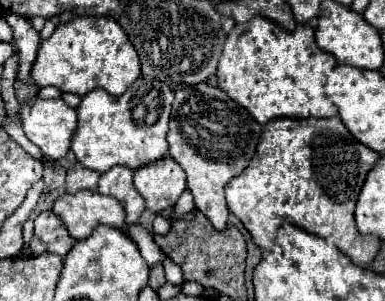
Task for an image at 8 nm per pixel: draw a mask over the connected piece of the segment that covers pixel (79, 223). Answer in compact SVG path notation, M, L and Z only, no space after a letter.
M90 190L60 196L54 202L52 212L62 218L70 236L76 240L86 240L98 226L114 226L118 230L126 226L120 202Z

